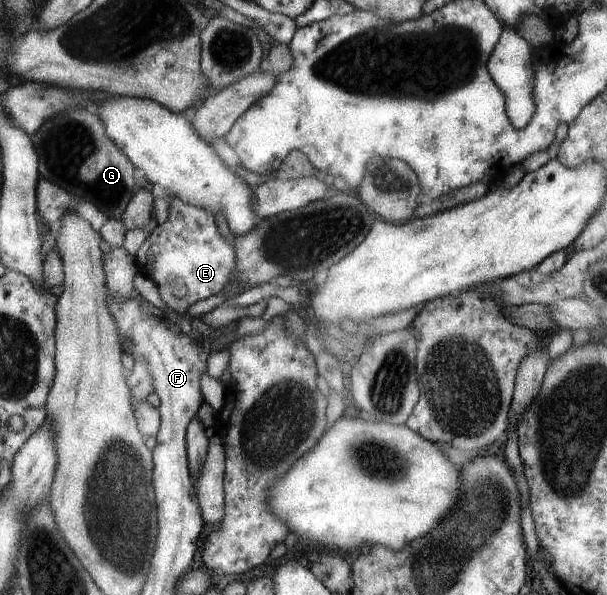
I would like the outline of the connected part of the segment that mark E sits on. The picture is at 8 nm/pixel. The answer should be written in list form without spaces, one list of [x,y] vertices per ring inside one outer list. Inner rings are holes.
[[[170,196],[167,216],[165,223],[151,232],[136,256],[141,274],[155,284],[161,299],[174,312],[184,315],[196,303],[224,290],[238,265],[238,257],[232,243],[220,235],[214,213],[204,207]],[[180,287],[185,287],[182,297],[176,295]]]

